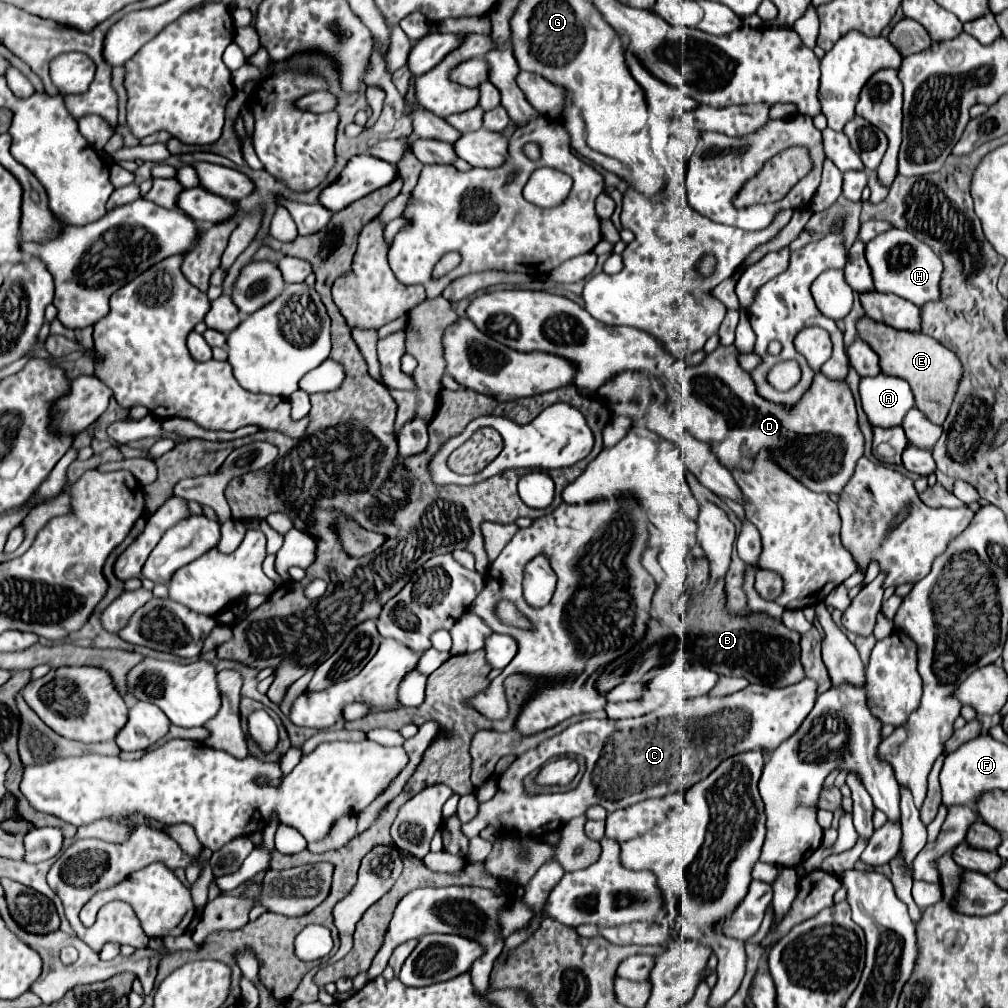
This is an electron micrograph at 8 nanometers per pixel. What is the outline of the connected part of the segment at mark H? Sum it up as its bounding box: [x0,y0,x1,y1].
[864,228,942,306]

